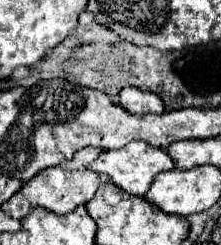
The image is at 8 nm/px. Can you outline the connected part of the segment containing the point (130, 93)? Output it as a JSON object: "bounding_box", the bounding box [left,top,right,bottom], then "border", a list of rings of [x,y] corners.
{"bounding_box":[120,88,164,114],"border":[[[124,88],[120,92],[120,106],[132,114],[162,114],[164,112],[162,100],[156,94],[144,92],[140,88]]]}

